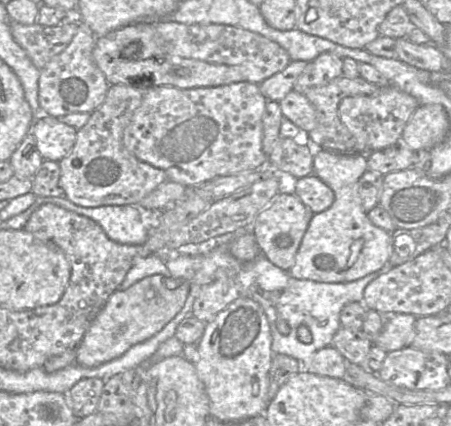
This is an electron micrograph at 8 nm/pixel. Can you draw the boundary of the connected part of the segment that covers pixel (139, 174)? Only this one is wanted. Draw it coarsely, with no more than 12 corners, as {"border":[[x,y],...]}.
{"border":[[110,85],[59,161],[83,207],[137,205],[167,180],[123,144],[137,85]]}

